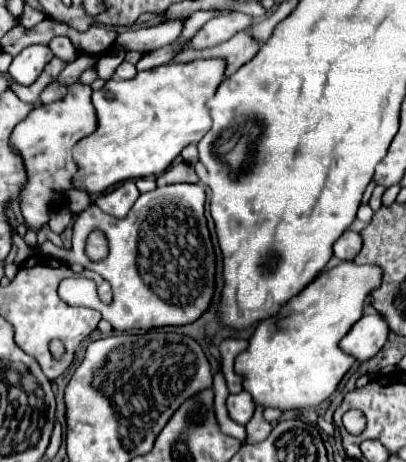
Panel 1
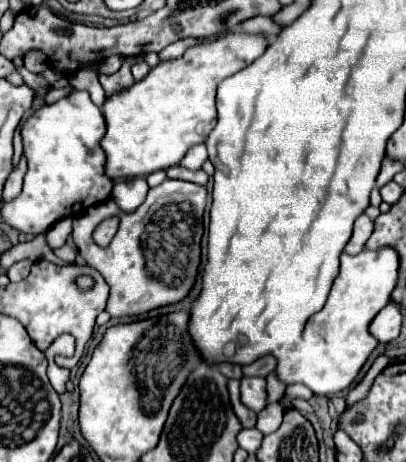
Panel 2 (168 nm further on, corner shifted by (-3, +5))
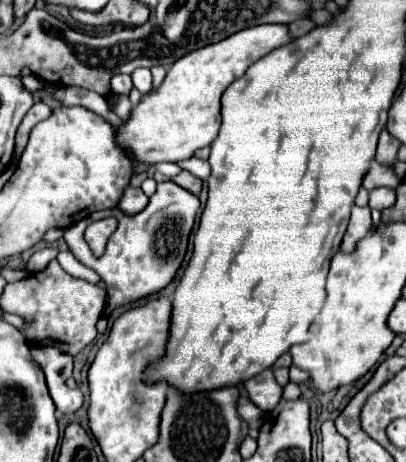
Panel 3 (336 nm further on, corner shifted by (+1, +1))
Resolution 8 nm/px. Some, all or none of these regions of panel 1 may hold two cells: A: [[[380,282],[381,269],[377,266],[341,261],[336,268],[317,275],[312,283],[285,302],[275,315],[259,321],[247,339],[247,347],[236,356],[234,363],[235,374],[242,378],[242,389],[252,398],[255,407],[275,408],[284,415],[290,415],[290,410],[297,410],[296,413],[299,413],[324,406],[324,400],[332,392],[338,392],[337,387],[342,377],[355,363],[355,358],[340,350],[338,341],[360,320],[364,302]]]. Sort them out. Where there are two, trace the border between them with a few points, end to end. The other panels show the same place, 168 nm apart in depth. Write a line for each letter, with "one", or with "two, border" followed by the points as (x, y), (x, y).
A: one

